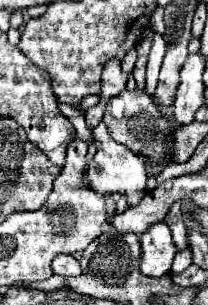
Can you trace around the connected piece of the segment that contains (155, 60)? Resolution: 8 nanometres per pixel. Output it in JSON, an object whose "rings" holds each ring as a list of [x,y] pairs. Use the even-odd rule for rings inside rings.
{"rings":[[[154,32],[151,54],[149,54],[149,62],[147,62],[147,86],[145,86],[151,94],[155,92],[155,86],[157,86],[157,76],[159,76],[163,56],[165,56],[165,40],[159,32]]]}

